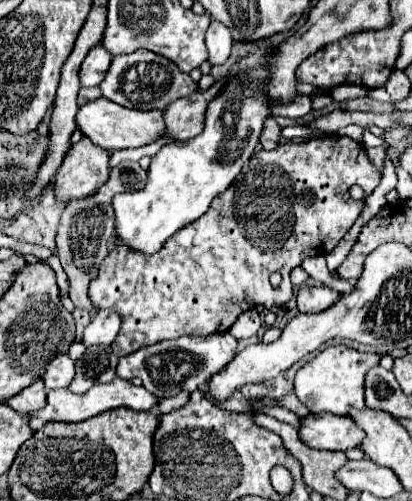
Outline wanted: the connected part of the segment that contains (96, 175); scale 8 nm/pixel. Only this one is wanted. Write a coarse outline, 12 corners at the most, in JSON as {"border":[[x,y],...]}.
{"border":[[86,136],[72,144],[56,172],[64,202],[98,192],[110,152]]}

